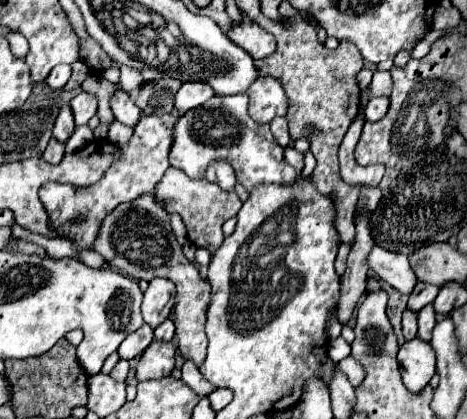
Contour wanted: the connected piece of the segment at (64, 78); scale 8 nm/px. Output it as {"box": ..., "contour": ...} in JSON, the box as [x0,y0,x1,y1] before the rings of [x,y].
{"box":[45,65,71,89],"contour":[[[57,65],[57,67],[49,73],[49,77],[45,79],[45,83],[47,83],[51,89],[63,89],[65,83],[69,81],[69,77],[71,77],[71,67],[69,67],[69,65]]]}

